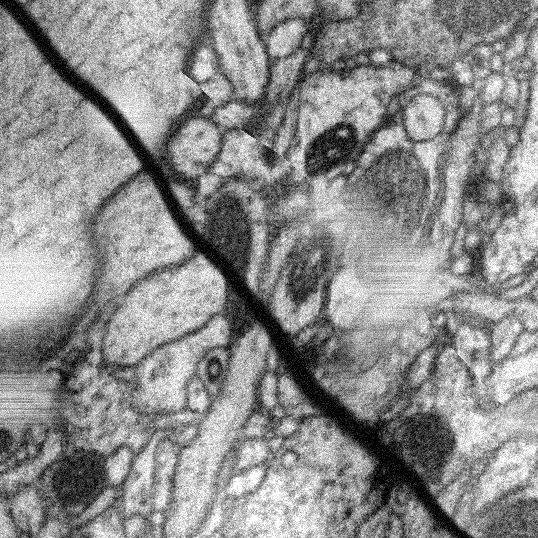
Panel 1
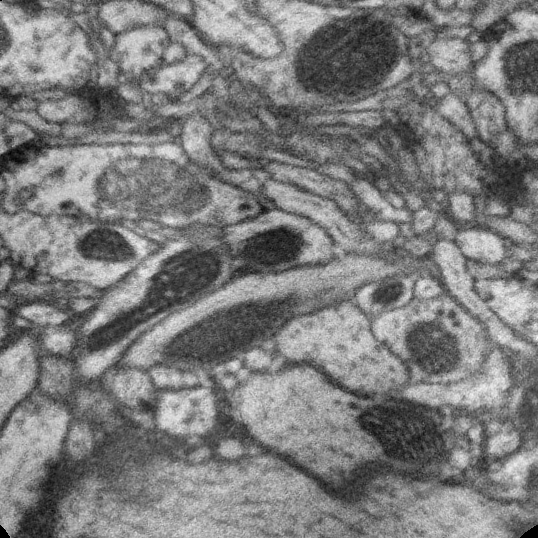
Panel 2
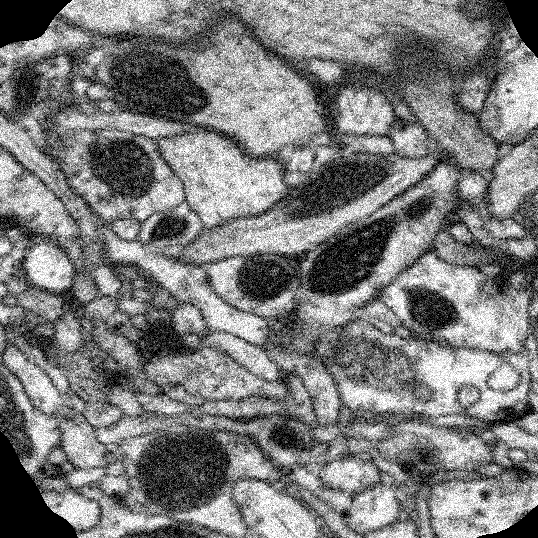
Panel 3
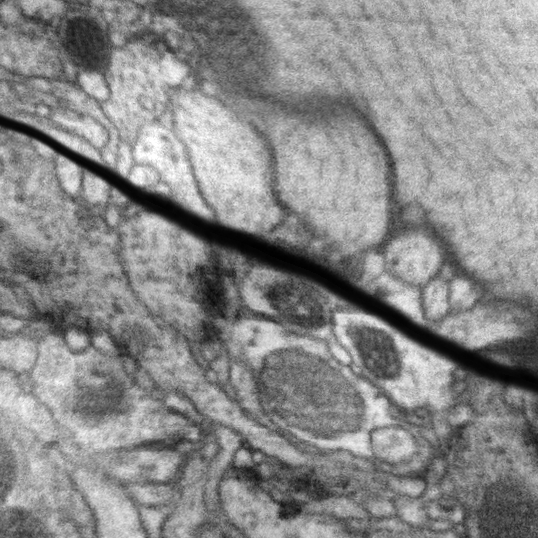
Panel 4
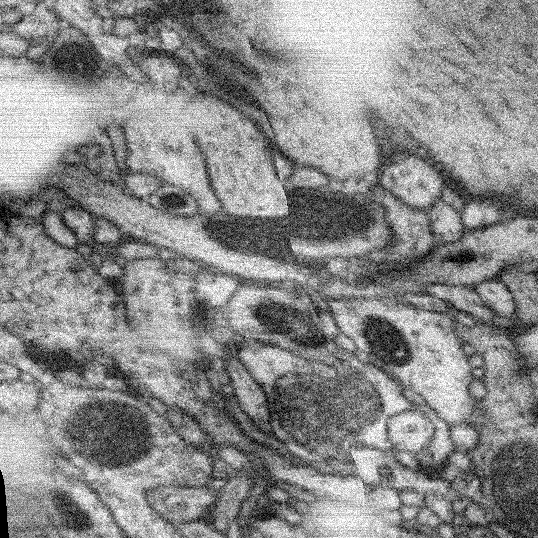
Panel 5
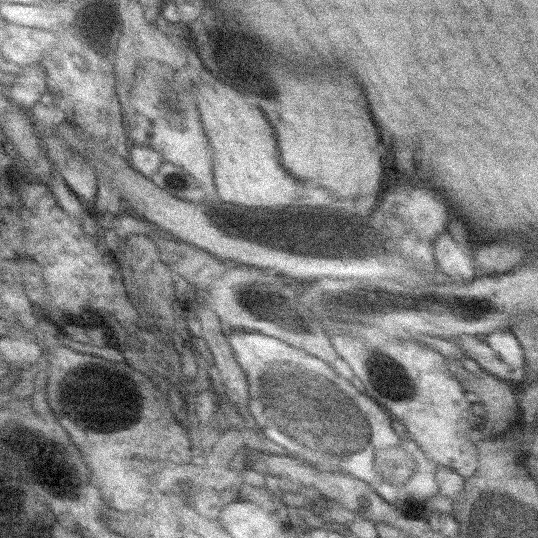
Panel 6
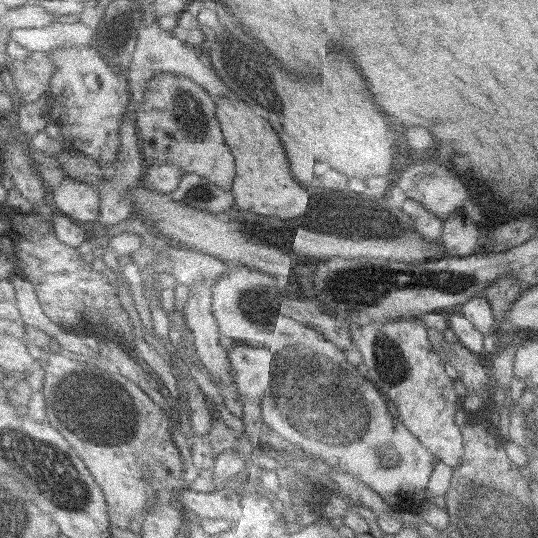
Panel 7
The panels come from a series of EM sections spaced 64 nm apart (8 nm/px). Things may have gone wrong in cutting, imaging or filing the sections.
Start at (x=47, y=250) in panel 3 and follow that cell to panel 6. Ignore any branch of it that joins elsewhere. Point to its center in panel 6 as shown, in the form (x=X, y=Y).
(x=82, y=177)

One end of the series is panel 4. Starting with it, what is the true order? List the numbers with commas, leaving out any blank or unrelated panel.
4, 1, 5, 6, 7, 2, 3

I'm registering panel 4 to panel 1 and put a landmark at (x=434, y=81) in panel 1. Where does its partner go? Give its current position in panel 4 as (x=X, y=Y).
(x=434, y=461)

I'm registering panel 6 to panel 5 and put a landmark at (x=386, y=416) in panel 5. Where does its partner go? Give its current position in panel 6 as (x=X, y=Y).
(x=372, y=447)

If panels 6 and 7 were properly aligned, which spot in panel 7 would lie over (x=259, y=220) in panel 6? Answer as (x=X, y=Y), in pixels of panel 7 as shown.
(x=272, y=227)

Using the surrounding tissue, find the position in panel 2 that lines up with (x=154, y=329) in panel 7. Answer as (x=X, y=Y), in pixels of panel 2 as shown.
(x=340, y=167)

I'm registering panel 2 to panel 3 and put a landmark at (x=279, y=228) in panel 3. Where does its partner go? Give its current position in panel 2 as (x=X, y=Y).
(x=268, y=300)

